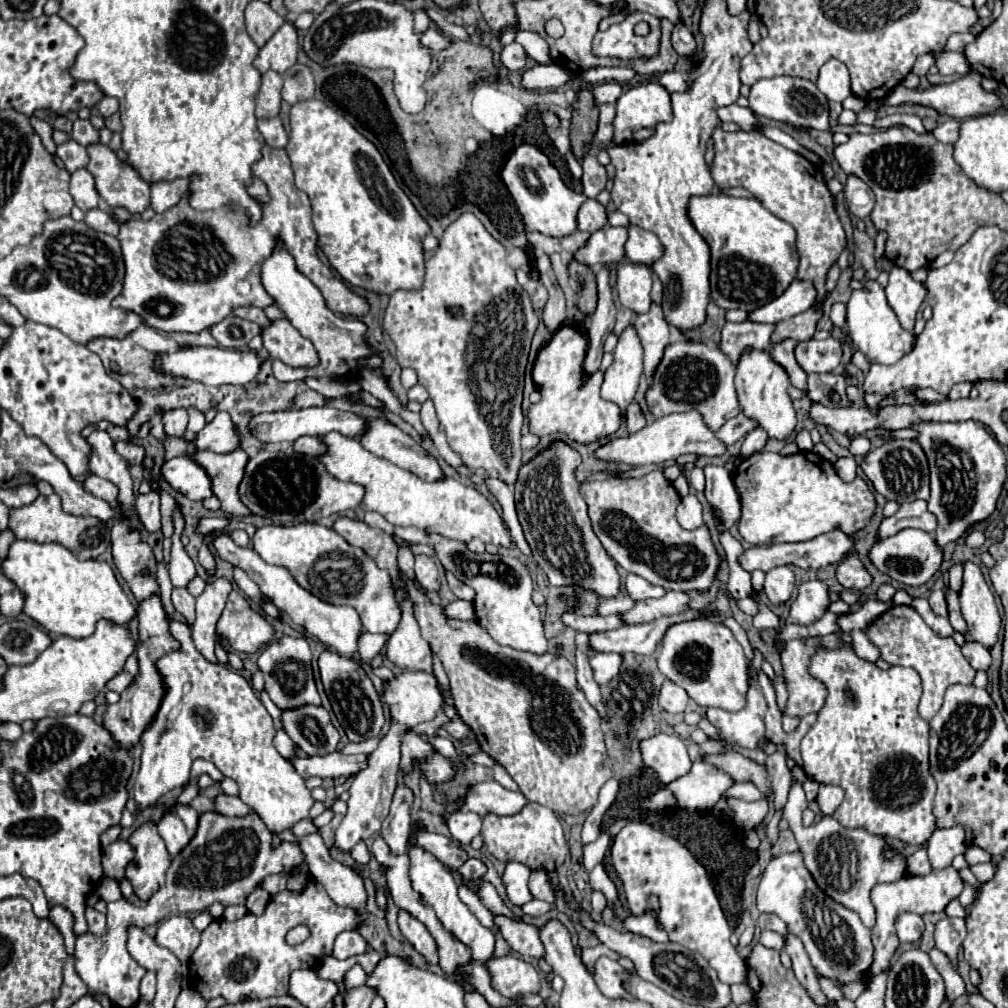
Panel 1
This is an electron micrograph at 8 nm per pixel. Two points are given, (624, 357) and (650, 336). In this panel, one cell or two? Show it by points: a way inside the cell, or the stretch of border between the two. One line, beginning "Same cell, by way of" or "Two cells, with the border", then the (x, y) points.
Two cells, with the border (632, 325), (634, 325), (635, 330), (638, 332), (639, 338), (641, 339), (641, 344), (643, 345), (644, 372), (642, 374)

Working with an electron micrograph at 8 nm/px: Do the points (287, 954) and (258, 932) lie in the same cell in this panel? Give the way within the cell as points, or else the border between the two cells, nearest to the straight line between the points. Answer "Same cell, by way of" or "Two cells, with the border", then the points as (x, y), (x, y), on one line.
Same cell, by way of (271, 944), (260, 938)

